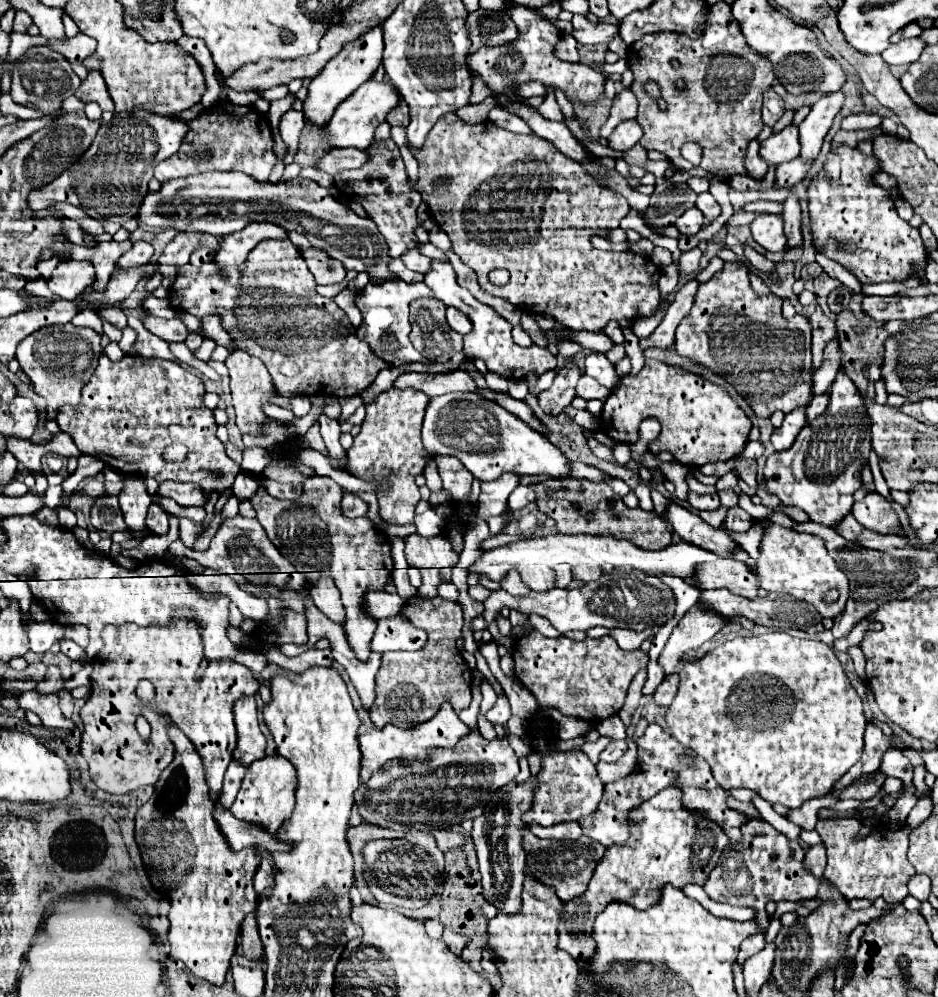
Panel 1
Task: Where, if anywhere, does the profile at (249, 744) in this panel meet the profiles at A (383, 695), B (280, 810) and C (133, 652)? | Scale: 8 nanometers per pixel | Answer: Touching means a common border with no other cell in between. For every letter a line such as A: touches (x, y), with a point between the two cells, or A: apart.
A: apart
B: touches (256, 759)
C: touches (234, 721)

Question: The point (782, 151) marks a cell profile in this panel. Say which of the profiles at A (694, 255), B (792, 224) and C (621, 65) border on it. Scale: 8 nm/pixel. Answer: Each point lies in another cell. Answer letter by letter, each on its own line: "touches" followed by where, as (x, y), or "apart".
A: apart
B: apart
C: apart

